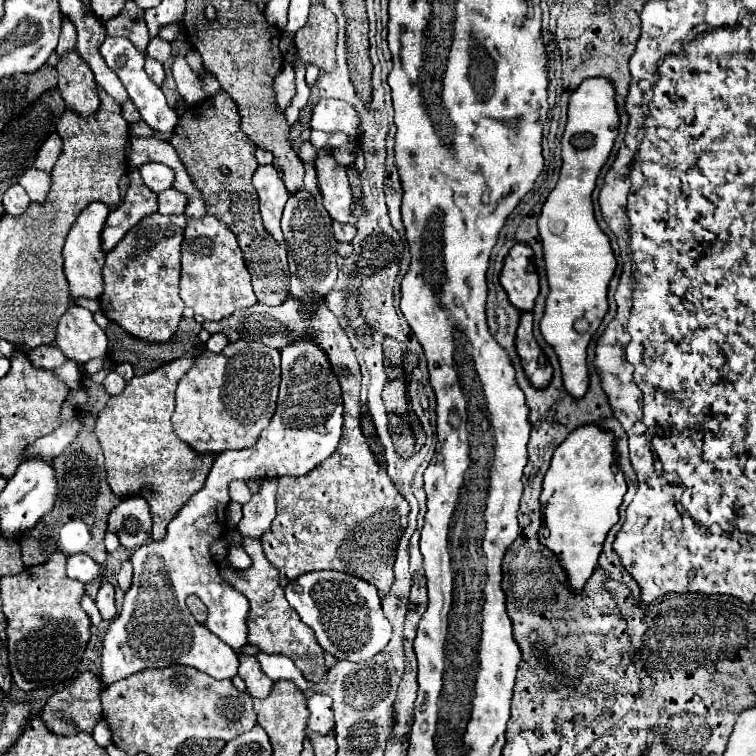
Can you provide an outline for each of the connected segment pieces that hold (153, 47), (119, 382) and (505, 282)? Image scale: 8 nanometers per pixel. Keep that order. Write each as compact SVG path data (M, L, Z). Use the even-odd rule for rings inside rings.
M153 37L151 43L149 43L149 47L147 47L147 55L163 63L171 55L171 45L165 39L161 39L161 37Z
M111 371L111 373L107 373L107 377L105 377L105 381L103 381L103 387L105 387L111 395L117 395L117 393L121 393L121 391L125 389L125 381L123 381L121 375L117 375L115 371Z
M517 243L513 245L513 249L509 251L509 255L505 257L505 265L501 269L501 275L499 275L499 281L501 281L501 287L505 289L507 297L509 297L509 303L519 309L519 311L531 311L533 305L535 305L535 297L539 295L539 277L535 271L531 271L533 267L533 251L531 247L523 245L523 243Z

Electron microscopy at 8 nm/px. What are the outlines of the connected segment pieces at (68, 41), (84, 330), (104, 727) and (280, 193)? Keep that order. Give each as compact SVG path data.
M63 17L63 25L61 25L61 35L59 35L59 45L57 45L57 53L63 55L67 51L73 51L73 45L77 43L77 31L75 25L69 21L69 17Z
M72 304L57 325L55 345L73 361L85 363L89 359L105 359L107 335L95 323L89 309Z
M103 719L93 727L91 735L93 735L93 739L97 741L99 747L109 747L109 743L113 743L111 741L111 729L109 729L109 725Z
M259 165L257 171L253 173L253 187L259 195L263 225L281 243L283 233L279 223L281 223L283 207L289 199L289 193L281 181L279 169L275 165Z

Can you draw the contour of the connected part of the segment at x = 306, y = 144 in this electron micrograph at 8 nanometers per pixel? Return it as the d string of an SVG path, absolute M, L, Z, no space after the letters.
M303 141L303 143L299 145L299 149L297 149L297 155L299 155L299 159L301 159L303 163L311 163L311 161L315 161L317 153L319 153L319 149L317 149L311 141Z

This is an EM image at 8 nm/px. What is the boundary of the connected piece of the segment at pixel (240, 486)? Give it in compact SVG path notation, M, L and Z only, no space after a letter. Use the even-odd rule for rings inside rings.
M233 481L229 485L229 497L231 497L231 501L237 501L237 503L245 505L251 499L251 491L245 485L245 481Z

